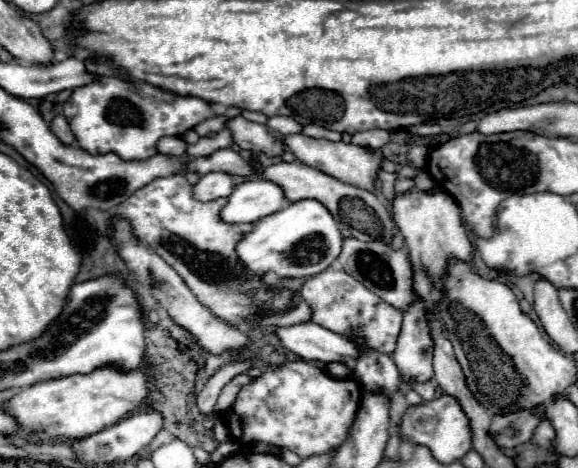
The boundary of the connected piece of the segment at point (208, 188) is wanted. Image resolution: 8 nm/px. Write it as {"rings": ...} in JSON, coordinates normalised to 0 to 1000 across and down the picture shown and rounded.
{"rings":[[[356,370],[336,395],[336,425],[343,429],[370,429],[381,421],[394,421],[401,412],[401,378],[391,370]]]}

